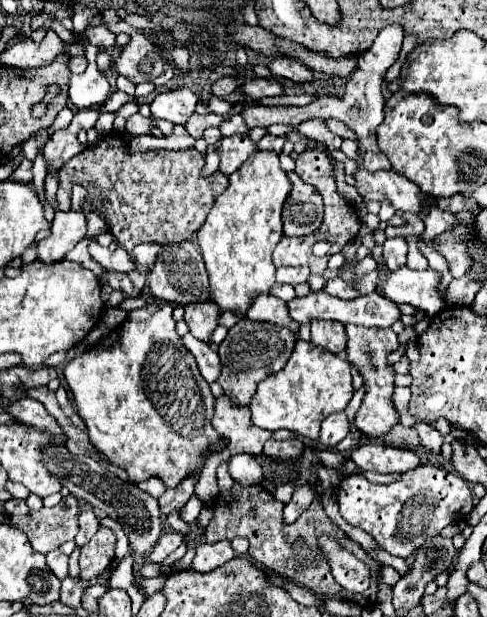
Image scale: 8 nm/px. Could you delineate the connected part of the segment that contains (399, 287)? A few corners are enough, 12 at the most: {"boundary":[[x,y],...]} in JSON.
{"boundary":[[382,248],[372,255],[379,285],[393,303],[429,317],[443,311],[441,275],[403,267],[383,277]]}

